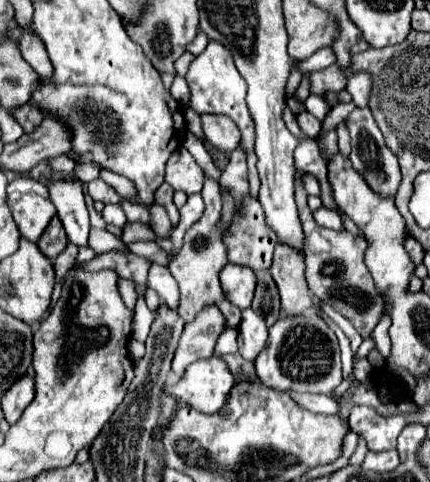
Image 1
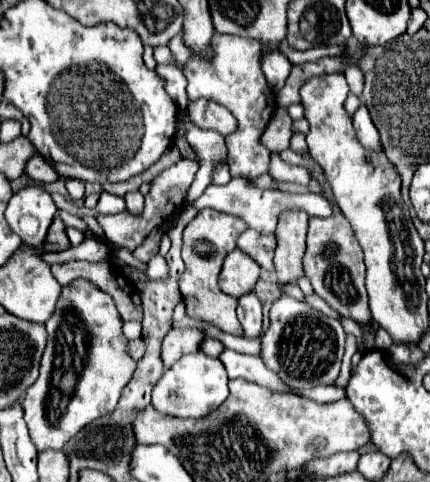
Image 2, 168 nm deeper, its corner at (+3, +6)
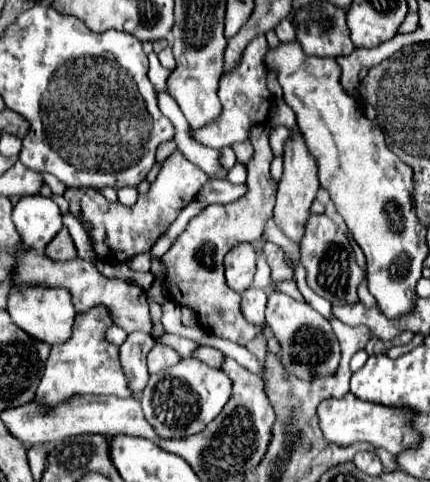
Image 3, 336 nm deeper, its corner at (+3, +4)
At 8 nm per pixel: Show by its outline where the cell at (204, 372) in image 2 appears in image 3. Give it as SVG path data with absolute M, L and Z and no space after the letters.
M186 357L178 365L150 375L150 381L142 393L142 409L160 437L182 437L200 433L226 405L232 393L232 381L222 369L214 369L200 359Z

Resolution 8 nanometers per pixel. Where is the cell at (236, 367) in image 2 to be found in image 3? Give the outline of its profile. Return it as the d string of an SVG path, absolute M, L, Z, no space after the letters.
M198 347L194 357L202 359L204 363L208 363L212 367L220 367L220 363L224 363L224 359L226 359L226 355L214 347Z

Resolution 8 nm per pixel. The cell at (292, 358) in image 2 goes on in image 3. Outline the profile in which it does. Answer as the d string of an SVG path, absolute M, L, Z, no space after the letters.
M270 293L266 305L266 325L280 343L280 363L288 373L304 381L336 373L340 363L340 343L332 331L330 321L314 311L308 303L294 301L284 293Z

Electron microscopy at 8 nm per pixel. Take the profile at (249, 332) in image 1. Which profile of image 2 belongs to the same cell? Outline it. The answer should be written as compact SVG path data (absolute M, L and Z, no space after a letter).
M246 293L238 299L238 319L246 337L258 337L262 333L262 303L254 293Z

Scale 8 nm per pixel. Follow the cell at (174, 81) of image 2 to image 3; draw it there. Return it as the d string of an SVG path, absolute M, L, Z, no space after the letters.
M150 53L148 55L150 59L150 69L148 69L148 79L152 81L156 93L168 93L168 75L172 75L170 69L162 67L156 53Z

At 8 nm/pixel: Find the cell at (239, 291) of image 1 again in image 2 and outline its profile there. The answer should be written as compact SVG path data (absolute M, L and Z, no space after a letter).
M234 249L224 259L220 271L220 289L232 297L250 293L260 277L260 265L240 249Z

